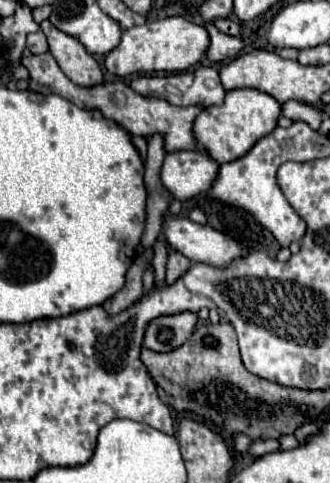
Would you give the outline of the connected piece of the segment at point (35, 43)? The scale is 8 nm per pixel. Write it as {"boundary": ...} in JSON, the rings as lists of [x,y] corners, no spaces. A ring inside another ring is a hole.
{"boundary":[[[42,31],[30,33],[26,47],[28,47],[30,53],[46,53],[48,51],[48,39],[46,39],[46,35]]]}

